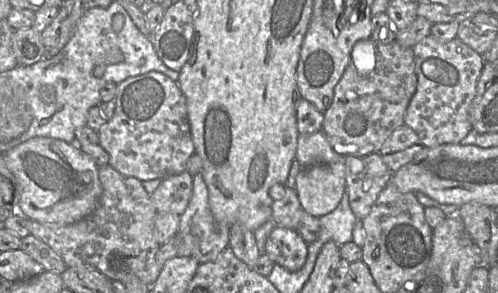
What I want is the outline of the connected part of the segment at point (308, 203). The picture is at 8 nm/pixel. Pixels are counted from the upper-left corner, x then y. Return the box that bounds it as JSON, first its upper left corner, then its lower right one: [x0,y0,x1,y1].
[295,162,346,217]

